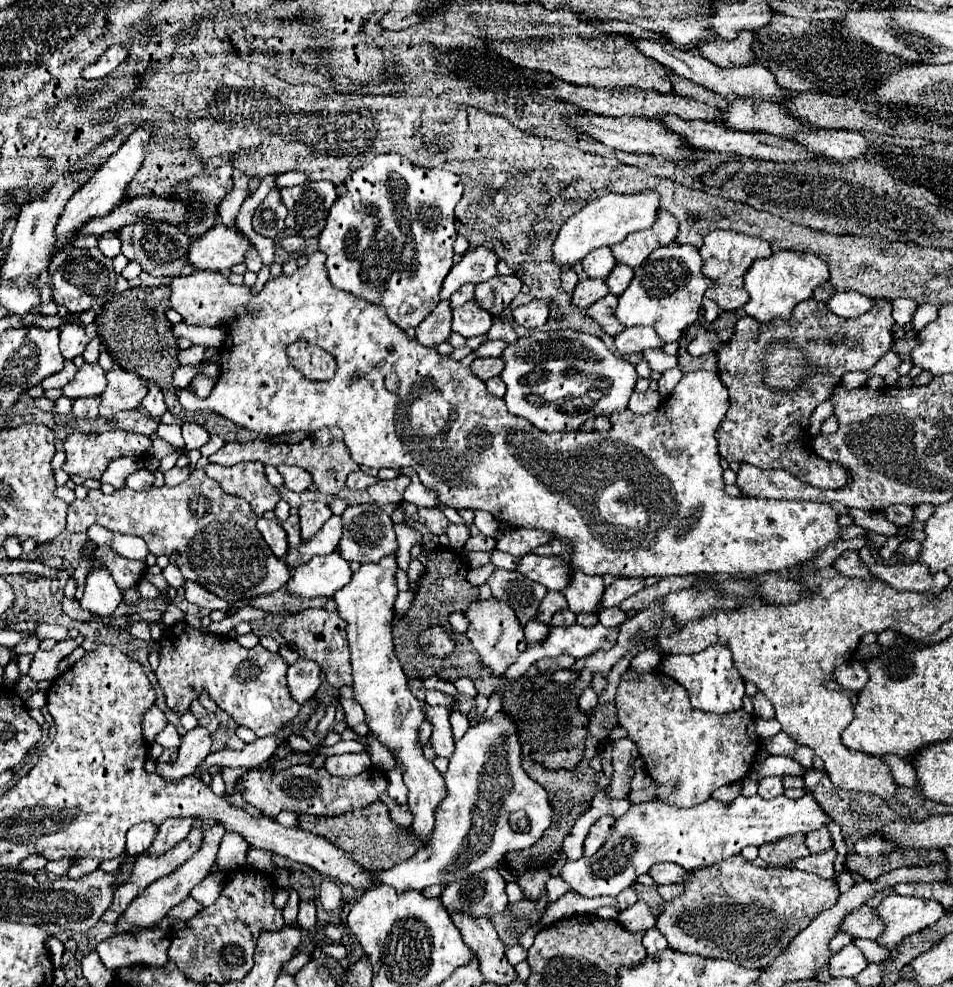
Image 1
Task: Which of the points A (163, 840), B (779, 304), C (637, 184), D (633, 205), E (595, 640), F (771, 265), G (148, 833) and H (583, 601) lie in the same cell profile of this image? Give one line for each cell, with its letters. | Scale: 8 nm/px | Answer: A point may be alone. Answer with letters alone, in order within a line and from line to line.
A
B F
C
D
E
G
H

